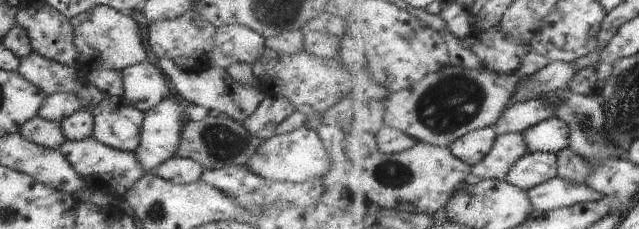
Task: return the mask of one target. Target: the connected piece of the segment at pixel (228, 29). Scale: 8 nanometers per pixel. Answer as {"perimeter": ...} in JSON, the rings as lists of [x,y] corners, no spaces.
{"perimeter":[[[241,22],[221,26],[215,34],[215,49],[209,53],[209,65],[226,71],[236,63],[250,66],[264,47],[265,39]]]}

